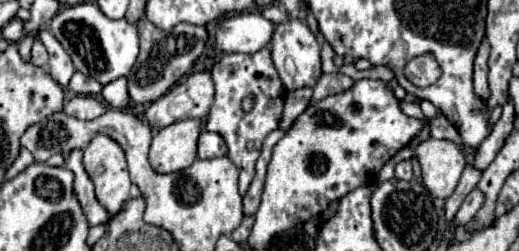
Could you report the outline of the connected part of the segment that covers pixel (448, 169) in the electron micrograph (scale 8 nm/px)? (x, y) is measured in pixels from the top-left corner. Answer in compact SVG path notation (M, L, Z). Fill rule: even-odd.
M427 139L427 141L421 141L417 145L407 145L403 147L401 151L398 151L381 169L378 175L378 181L387 181L394 177L394 170L397 163L402 160L409 160L411 157L415 157L421 165L421 171L423 171L423 185L429 189L429 193L433 197L441 197L441 199L447 199L457 183L459 183L459 177L465 169L465 157L461 153L461 149L453 143L453 141L447 141L447 139Z

